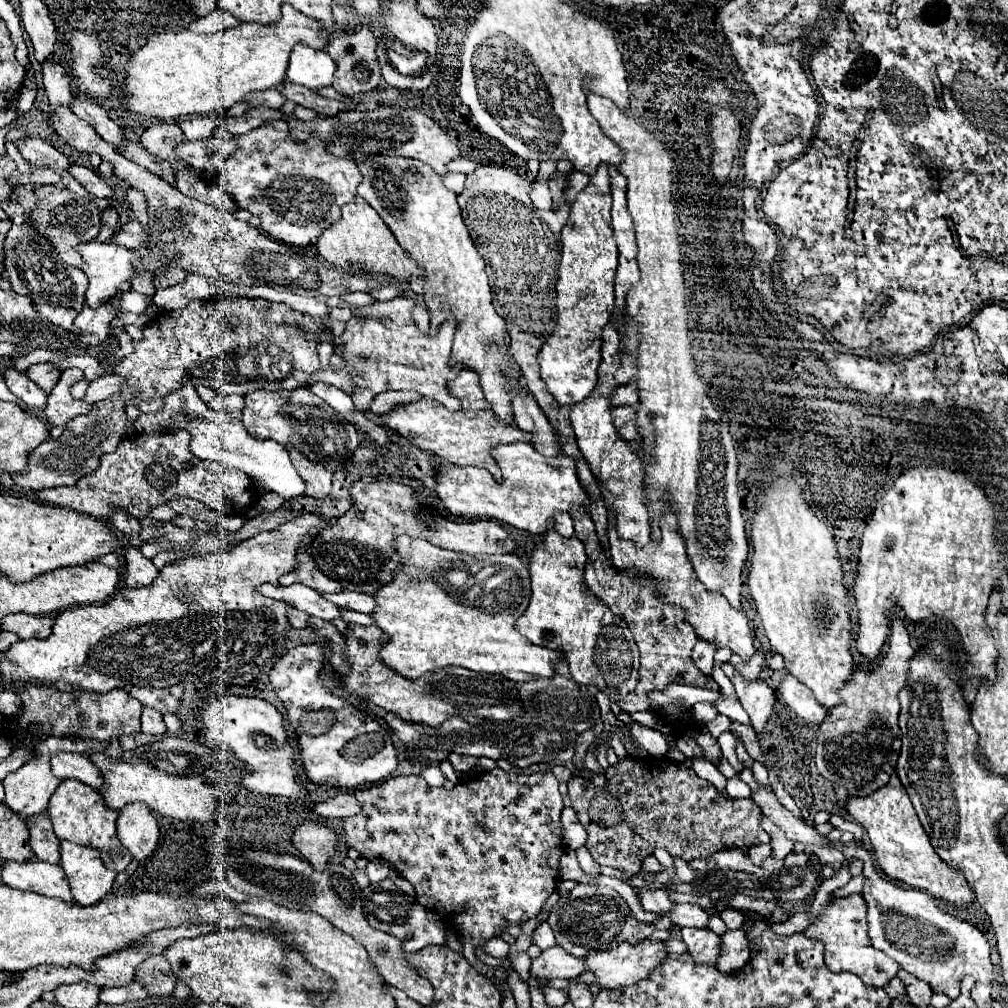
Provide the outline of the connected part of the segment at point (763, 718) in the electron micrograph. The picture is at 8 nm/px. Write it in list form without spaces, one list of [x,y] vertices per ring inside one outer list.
[[[723,663],[721,669],[733,681],[735,691],[737,691],[737,699],[741,701],[743,709],[749,713],[753,729],[757,733],[761,733],[769,715],[771,715],[771,709],[775,703],[775,691],[763,679],[747,681],[731,663]]]

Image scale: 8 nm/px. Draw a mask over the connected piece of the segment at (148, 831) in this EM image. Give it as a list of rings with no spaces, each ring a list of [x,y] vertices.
[[[143,803],[123,807],[117,817],[117,837],[133,859],[145,859],[157,847],[159,839],[159,825],[153,811]]]

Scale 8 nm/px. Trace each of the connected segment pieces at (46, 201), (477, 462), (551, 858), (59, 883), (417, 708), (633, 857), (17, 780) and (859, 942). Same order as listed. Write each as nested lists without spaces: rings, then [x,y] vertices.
[[[43,185],[35,189],[37,195],[37,209],[31,213],[31,223],[43,233],[45,237],[51,239],[53,247],[57,249],[59,257],[73,267],[81,267],[81,255],[73,251],[77,245],[93,241],[101,229],[101,211],[99,207],[89,199],[81,197],[67,187],[57,187],[57,185]]]
[[[463,369],[457,375],[457,379],[453,383],[449,383],[449,389],[461,401],[459,411],[451,411],[451,409],[443,407],[441,403],[437,403],[435,399],[423,397],[417,403],[395,407],[391,413],[385,415],[385,425],[395,429],[399,435],[405,435],[421,449],[433,451],[443,461],[449,461],[449,463],[455,463],[461,467],[463,465],[483,467],[483,469],[491,471],[491,475],[495,479],[499,479],[501,471],[497,467],[497,461],[491,455],[491,449],[501,443],[519,443],[519,441],[531,443],[531,433],[521,431],[519,427],[515,427],[515,423],[505,423],[501,417],[497,417],[497,413],[483,399],[485,395],[481,391],[479,375],[475,371]]]
[[[503,769],[483,771],[463,783],[457,783],[451,791],[443,787],[429,787],[419,775],[389,777],[379,785],[357,789],[355,797],[361,801],[363,811],[345,819],[343,829],[349,847],[363,853],[365,859],[383,857],[403,875],[417,891],[419,903],[444,918],[445,912],[453,917],[455,927],[463,935],[465,959],[485,977],[493,977],[493,971],[479,963],[475,947],[497,935],[505,921],[527,921],[541,911],[545,899],[555,891],[559,877],[559,857],[563,855],[561,839],[561,807],[563,799],[559,783],[551,771],[533,775],[507,773]]]
[[[5,861],[3,863],[3,883],[21,889],[33,891],[47,897],[59,897],[65,903],[75,903],[73,893],[69,891],[69,881],[59,865],[51,865],[45,861]]]
[[[349,625],[349,631],[345,635],[347,641],[347,661],[351,663],[351,673],[343,677],[345,689],[349,693],[355,693],[363,699],[369,699],[373,705],[383,707],[387,711],[397,713],[405,721],[429,725],[429,727],[439,727],[443,721],[449,717],[457,715],[463,717],[467,723],[477,721],[509,721],[519,717],[525,709],[523,703],[517,695],[515,683],[509,681],[503,675],[487,675],[487,673],[475,673],[469,669],[447,669],[445,681],[441,677],[430,677],[421,681],[411,681],[399,675],[397,671],[389,669],[385,663],[379,659],[379,647],[385,643],[387,635],[383,635],[381,629],[377,627],[363,627],[363,625]]]
[[[657,761],[657,767],[647,767],[641,763],[641,773],[625,773],[615,777],[617,771],[607,771],[607,783],[601,791],[595,791],[595,795],[589,799],[587,805],[577,809],[577,803],[581,797],[587,793],[589,783],[575,775],[569,783],[569,797],[571,797],[571,807],[577,813],[579,823],[587,829],[587,849],[593,855],[593,859],[599,865],[609,865],[609,867],[621,867],[625,873],[635,873],[639,871],[643,859],[651,855],[657,847],[663,847],[669,851],[673,857],[681,857],[685,861],[693,859],[709,859],[717,851],[725,851],[731,847],[739,847],[747,851],[751,845],[761,845],[769,843],[767,831],[761,827],[761,819],[765,817],[761,807],[753,803],[753,799],[731,799],[721,795],[711,783],[699,779],[693,769],[677,767],[673,761]]]
[[[47,737],[43,741],[37,743],[37,755],[25,763],[23,767],[19,767],[17,771],[9,773],[5,779],[3,779],[3,785],[5,785],[5,805],[17,813],[17,815],[23,815],[23,819],[31,817],[31,815],[39,815],[47,809],[47,803],[51,799],[51,795],[55,793],[55,789],[59,787],[61,779],[57,779],[53,773],[51,773],[51,765],[49,765],[49,759],[53,753],[59,753],[59,751],[71,751],[71,753],[85,753],[87,749],[103,749],[103,743],[93,743],[93,741],[83,741],[83,739],[75,739],[75,737]]]
[[[853,893],[847,897],[835,899],[831,905],[827,905],[817,921],[813,921],[807,929],[805,935],[811,939],[817,939],[825,945],[825,965],[833,973],[855,973],[859,975],[867,985],[871,987],[885,987],[899,971],[899,963],[889,959],[883,951],[877,951],[869,943],[867,935],[867,907],[865,899],[861,893]]]

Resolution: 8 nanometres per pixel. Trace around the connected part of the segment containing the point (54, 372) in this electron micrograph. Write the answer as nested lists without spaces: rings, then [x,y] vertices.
[[[39,363],[39,365],[31,365],[27,369],[27,375],[31,381],[35,381],[41,387],[41,391],[49,395],[57,385],[57,379],[61,377],[61,369],[55,367],[53,363]]]

